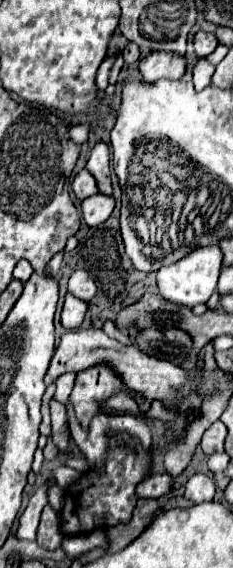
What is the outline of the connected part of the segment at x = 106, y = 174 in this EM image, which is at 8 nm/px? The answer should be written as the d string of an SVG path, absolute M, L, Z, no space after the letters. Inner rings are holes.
M96 142L96 144L94 144L86 168L88 168L88 172L94 174L94 178L96 178L96 182L98 182L98 190L100 190L102 194L112 194L110 148L108 148L106 142Z

